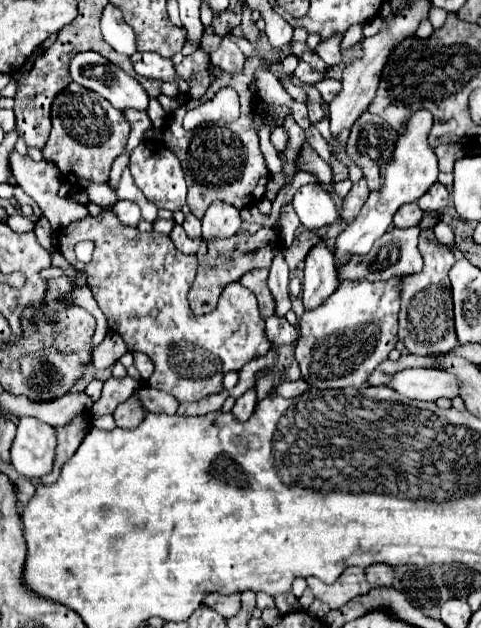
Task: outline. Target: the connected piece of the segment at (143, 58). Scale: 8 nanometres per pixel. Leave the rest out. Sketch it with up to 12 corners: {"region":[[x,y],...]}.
{"region":[[134,53],[134,71],[148,79],[176,83],[179,94],[189,85],[174,73],[170,59]]}

